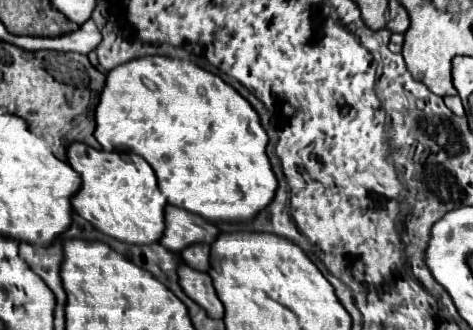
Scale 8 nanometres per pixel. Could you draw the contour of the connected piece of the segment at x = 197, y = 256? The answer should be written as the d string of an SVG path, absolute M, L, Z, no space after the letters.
M206 243L186 247L186 251L182 251L180 255L182 255L182 261L196 271L208 271L210 269L210 247L206 247Z

